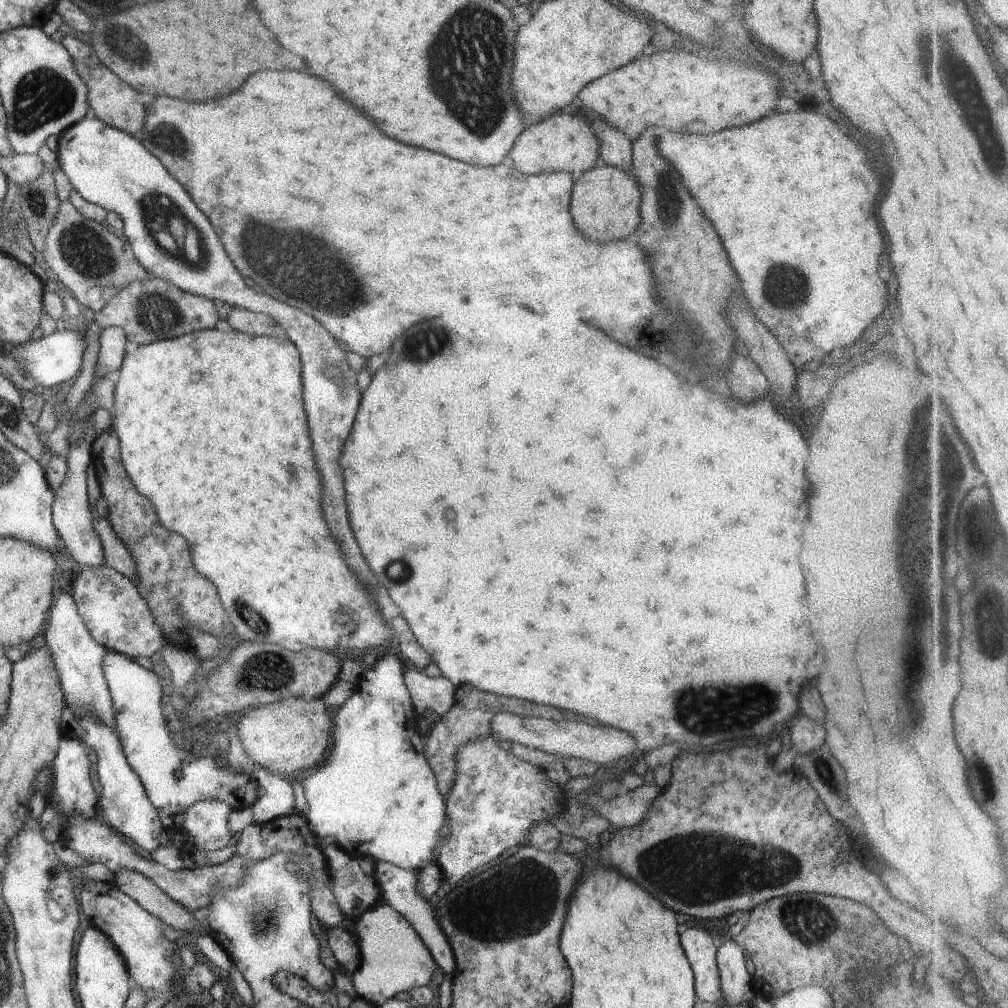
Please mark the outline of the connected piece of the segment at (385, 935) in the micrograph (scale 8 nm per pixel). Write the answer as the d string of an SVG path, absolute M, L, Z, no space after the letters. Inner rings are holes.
M383 900L360 915L353 923L361 952L360 968L350 976L355 996L380 1006L399 992L414 987L426 987L435 969L430 953L417 937L409 922Z

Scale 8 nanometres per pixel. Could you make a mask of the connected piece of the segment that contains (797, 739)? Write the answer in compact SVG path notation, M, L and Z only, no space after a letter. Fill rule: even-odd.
M803 714L794 717L787 728L792 731L793 750L800 755L805 755L826 744L827 733L824 732L824 728L826 726L822 726L822 722L817 723Z

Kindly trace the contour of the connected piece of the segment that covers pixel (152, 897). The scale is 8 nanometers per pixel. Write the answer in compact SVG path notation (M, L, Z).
M120 869L115 874L114 884L172 930L200 930L192 912L174 902L146 875L132 869Z

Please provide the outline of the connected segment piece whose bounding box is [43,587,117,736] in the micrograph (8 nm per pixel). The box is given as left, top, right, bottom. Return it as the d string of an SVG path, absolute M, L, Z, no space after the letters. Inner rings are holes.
M60 587L53 588L48 612L50 612L50 620L43 638L45 646L53 657L66 704L75 710L74 716L86 711L94 713L97 721L109 726L117 736L111 696L103 673L106 648L92 638L85 620L76 608L73 596L64 593Z

